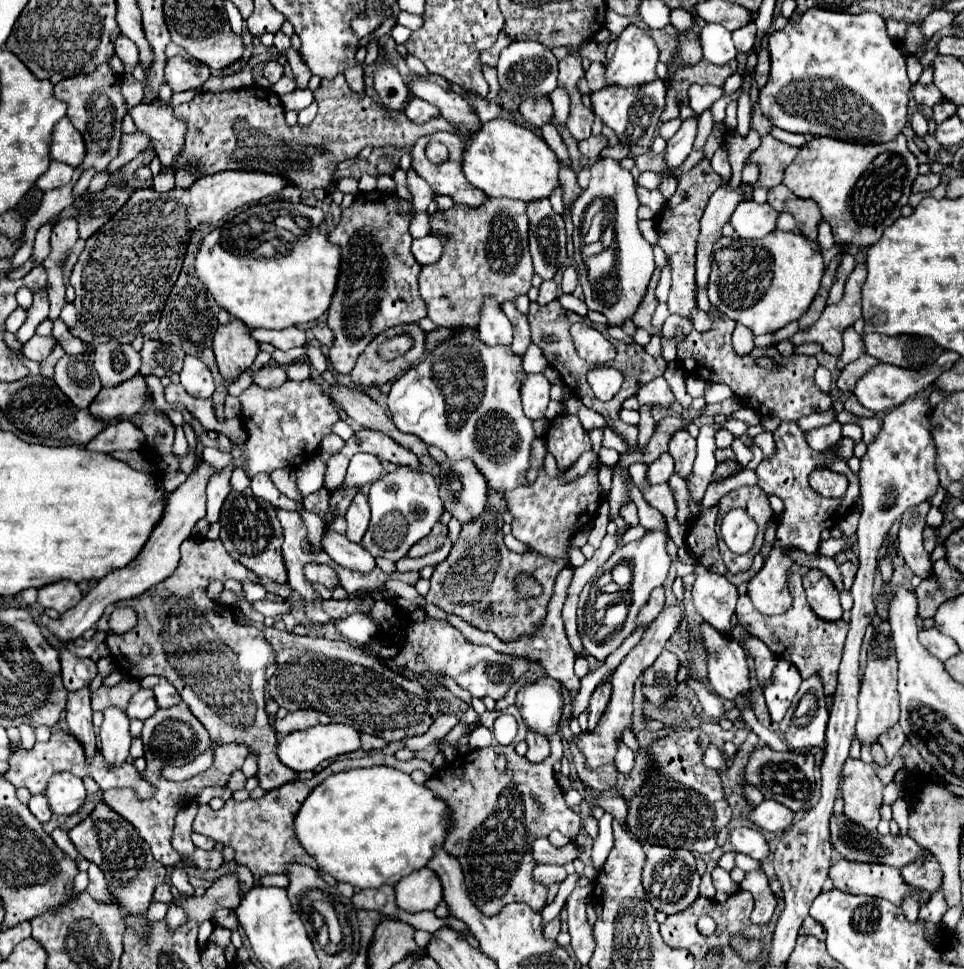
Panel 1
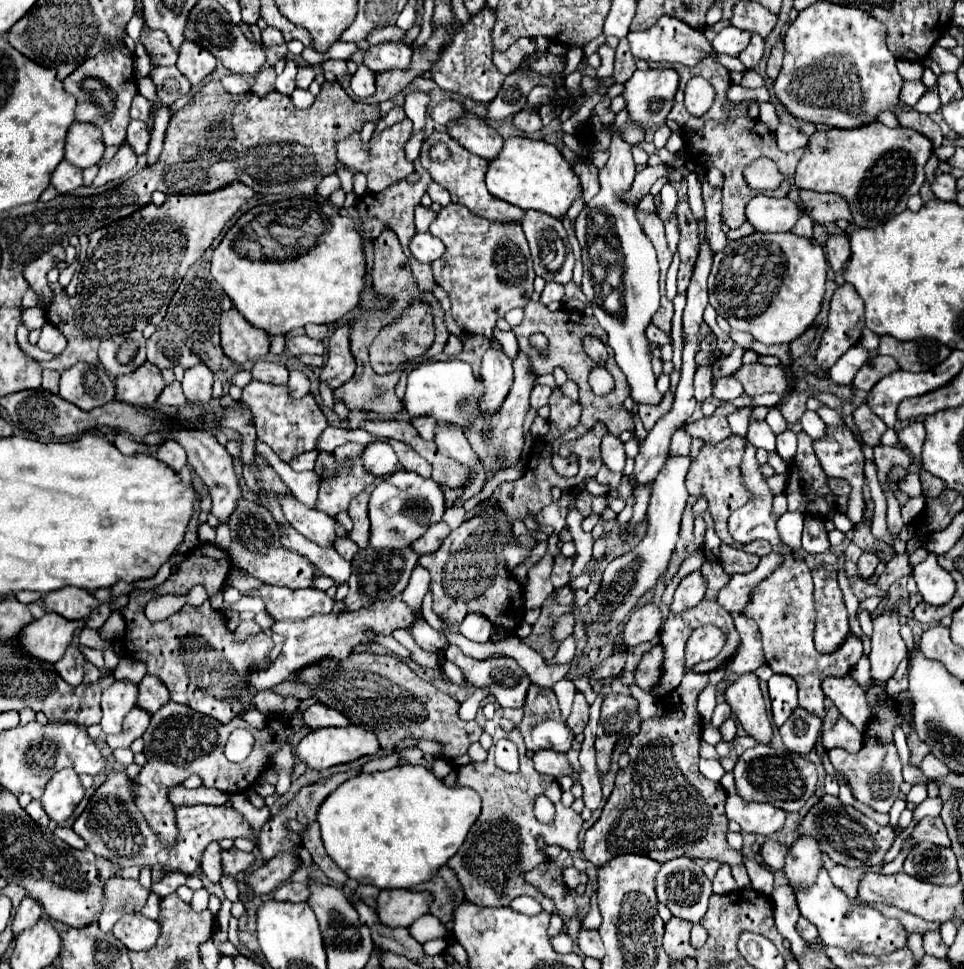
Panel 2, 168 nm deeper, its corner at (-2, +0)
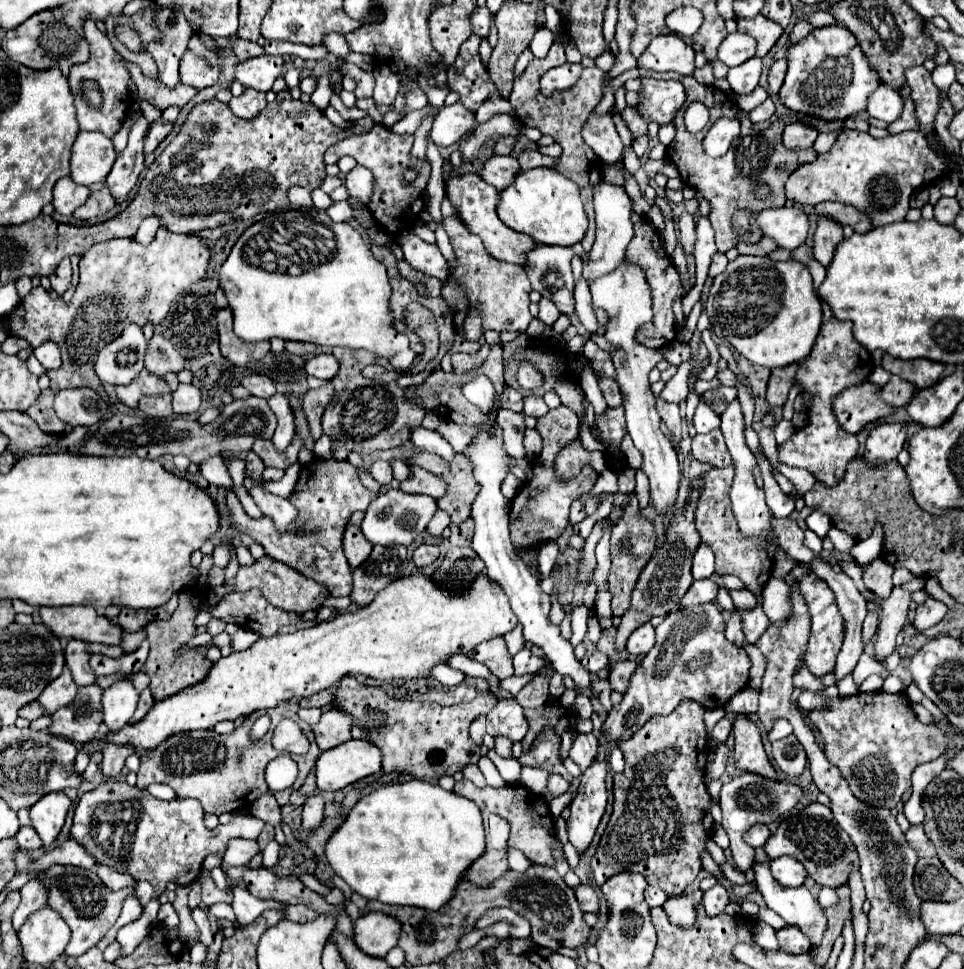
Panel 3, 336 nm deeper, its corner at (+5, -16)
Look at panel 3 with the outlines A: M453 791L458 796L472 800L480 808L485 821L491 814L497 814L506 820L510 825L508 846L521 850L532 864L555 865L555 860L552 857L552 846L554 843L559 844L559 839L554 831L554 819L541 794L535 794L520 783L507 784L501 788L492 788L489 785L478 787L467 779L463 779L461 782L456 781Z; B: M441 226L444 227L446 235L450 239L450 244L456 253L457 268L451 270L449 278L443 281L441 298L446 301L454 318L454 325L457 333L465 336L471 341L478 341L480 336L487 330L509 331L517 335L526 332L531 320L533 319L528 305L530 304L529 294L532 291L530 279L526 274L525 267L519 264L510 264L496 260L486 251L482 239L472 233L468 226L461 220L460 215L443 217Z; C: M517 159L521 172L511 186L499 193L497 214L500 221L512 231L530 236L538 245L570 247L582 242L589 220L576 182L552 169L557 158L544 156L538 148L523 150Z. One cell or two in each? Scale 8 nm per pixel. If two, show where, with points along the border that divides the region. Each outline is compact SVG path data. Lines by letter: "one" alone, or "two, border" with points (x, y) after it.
A: one
B: one
C: two, border (550, 167), (536, 166), (521, 171)

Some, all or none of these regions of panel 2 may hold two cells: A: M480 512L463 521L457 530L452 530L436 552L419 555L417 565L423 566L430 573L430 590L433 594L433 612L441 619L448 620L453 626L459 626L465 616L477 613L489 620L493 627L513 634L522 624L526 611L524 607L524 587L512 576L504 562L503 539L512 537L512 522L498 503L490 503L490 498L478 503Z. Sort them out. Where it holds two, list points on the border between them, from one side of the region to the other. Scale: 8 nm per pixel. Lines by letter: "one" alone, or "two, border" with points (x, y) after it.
A: one

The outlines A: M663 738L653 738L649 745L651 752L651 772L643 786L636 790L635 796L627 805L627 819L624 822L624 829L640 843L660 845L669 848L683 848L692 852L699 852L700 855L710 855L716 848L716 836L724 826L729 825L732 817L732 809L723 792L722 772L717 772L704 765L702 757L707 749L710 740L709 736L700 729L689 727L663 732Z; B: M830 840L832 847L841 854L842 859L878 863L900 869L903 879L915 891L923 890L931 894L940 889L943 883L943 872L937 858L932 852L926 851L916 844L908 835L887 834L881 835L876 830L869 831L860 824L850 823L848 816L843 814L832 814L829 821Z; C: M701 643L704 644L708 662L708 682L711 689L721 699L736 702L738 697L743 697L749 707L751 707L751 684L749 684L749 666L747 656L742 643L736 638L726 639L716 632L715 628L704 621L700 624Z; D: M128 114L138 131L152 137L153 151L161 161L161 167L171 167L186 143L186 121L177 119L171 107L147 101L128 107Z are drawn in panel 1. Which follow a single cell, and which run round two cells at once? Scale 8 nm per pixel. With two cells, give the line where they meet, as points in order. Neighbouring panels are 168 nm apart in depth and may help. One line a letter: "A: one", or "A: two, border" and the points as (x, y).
A: one
B: two, border (927, 852), (923, 859), (909, 862), (900, 869)
C: one
D: one

